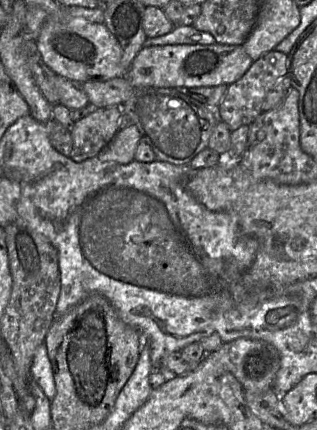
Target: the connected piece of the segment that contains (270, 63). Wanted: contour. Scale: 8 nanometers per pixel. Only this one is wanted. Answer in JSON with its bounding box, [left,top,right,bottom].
[215,51,288,131]

